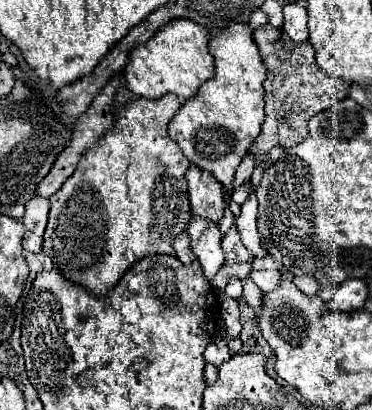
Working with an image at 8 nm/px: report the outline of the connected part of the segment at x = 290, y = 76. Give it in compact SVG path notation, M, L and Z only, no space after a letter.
M268 22L254 30L254 40L260 48L260 56L268 68L266 88L266 122L258 142L250 146L248 154L254 156L256 166L270 162L272 148L290 148L308 138L308 120L324 108L330 108L338 100L350 94L350 82L344 78L328 76L314 60L314 48L308 42L290 42L290 36L282 28L274 28Z

